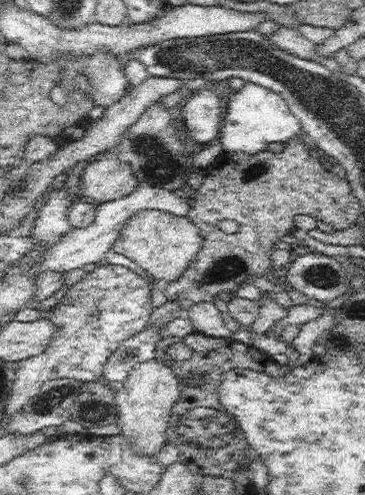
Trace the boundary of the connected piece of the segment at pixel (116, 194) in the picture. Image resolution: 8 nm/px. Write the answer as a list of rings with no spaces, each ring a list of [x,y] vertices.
[[[116,157],[87,161],[80,178],[81,194],[100,204],[130,195],[139,184],[131,165]]]

